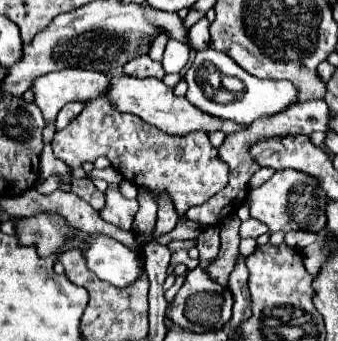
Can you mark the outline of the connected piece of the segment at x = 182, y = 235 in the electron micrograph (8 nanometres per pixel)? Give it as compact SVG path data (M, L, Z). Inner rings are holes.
M182 217L171 232L158 237L155 240L161 245L168 245L174 240L196 239L201 231L203 231L201 225Z

